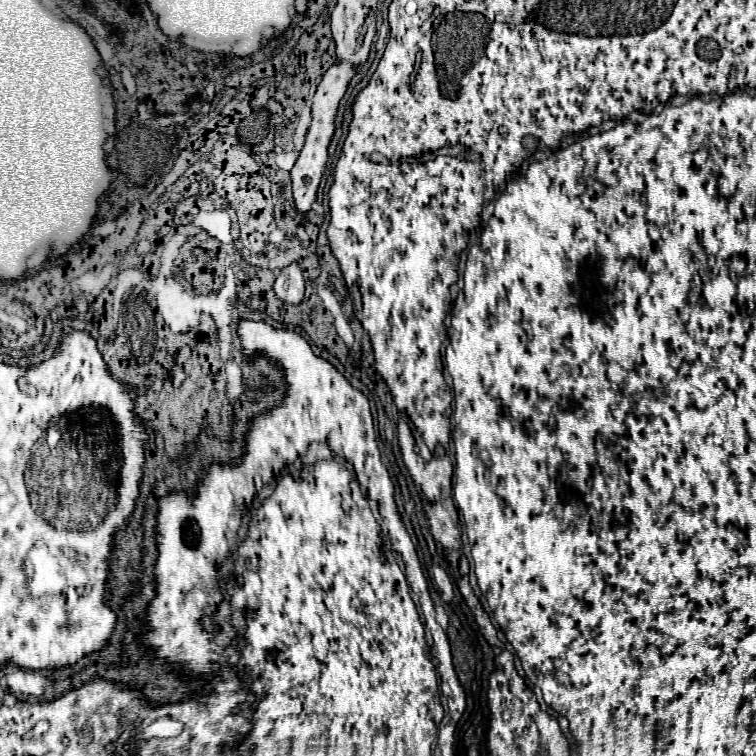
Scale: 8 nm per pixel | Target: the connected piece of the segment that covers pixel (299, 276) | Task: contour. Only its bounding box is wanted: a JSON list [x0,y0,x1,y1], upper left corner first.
[273,263,305,305]

